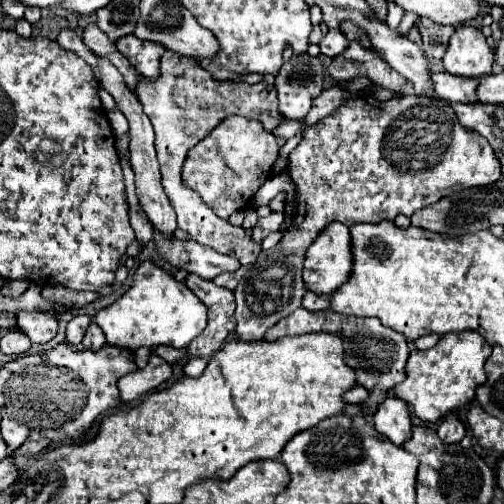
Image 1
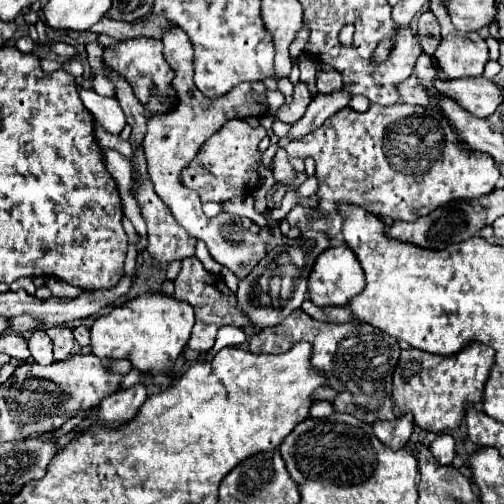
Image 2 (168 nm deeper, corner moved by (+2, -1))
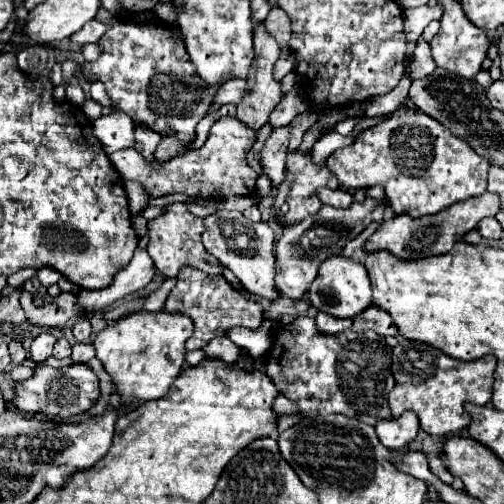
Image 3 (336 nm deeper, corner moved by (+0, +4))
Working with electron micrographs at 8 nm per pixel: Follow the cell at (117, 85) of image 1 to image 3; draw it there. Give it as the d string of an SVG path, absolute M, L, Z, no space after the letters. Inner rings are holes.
M171 203L165 207L165 213L151 219L147 223L147 233L149 233L149 245L147 251L151 255L151 259L155 261L155 267L165 275L165 277L175 277L177 271L185 265L201 269L209 275L213 273L221 273L221 263L209 253L205 251L203 243L201 243L201 229L203 223L199 217L191 215L185 203Z

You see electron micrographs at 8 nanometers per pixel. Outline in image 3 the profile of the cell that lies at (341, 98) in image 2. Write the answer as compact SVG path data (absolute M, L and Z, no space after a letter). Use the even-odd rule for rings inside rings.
M291 125L285 127L277 127L273 129L273 133L269 135L269 139L265 141L265 147L261 151L261 163L265 173L269 175L271 183L273 183L273 197L277 195L275 189L281 185L283 181L283 171L285 171L285 159L287 159L287 143L291 139Z

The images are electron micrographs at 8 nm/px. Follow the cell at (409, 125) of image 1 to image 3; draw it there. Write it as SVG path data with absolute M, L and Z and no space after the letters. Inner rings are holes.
M397 107L393 113L389 113L385 119L381 119L377 125L361 131L355 141L349 147L337 149L327 159L327 169L337 177L339 189L343 191L357 191L357 189L369 189L373 185L383 185L385 195L389 199L391 209L395 215L407 213L411 217L423 217L431 213L439 213L441 209L465 201L475 195L483 195L487 191L487 173L491 163L475 153L475 149L465 143L463 139L455 137L445 125L435 121L433 117L409 109L409 107Z

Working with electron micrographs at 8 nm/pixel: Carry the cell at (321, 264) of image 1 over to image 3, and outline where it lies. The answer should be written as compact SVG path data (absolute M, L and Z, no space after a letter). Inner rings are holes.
M343 255L329 257L329 261L321 263L319 275L309 287L309 299L315 307L333 317L355 317L357 313L361 313L361 309L367 309L371 305L371 281L367 269L359 261Z

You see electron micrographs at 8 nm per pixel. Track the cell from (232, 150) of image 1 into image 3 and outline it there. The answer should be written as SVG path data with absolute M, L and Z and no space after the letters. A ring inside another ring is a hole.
M221 117L213 123L209 137L203 147L193 149L193 153L185 153L185 157L177 157L165 165L151 165L145 161L135 149L119 149L109 155L115 169L121 173L125 181L141 183L153 197L183 193L189 197L211 197L221 199L229 195L253 195L257 171L247 163L247 151L255 141L255 131L241 123L237 117Z

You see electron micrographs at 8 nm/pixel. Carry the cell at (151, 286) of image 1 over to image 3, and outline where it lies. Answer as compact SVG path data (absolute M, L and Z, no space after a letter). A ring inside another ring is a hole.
M135 311L99 331L93 345L97 357L117 385L117 391L125 397L123 403L133 405L135 399L151 401L169 391L171 383L181 375L185 363L185 341L191 333L193 321L183 313Z

